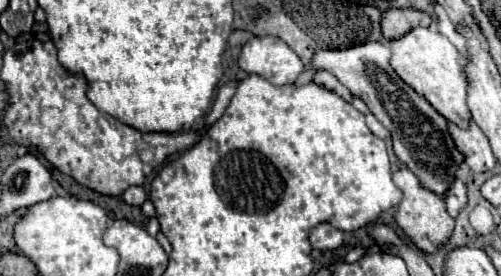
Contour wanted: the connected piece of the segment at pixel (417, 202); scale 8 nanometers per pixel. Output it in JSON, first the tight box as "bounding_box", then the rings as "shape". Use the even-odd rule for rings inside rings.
{"bounding_box":[394,168,454,254],"shape":[[[400,168],[398,172],[394,172],[394,184],[404,192],[402,202],[398,204],[398,212],[396,212],[396,224],[402,228],[402,232],[426,254],[436,254],[440,246],[444,246],[452,232],[454,232],[454,218],[448,216],[448,212],[444,210],[444,200],[436,198],[436,194],[432,194],[430,190],[424,190],[420,186],[420,182],[416,182],[416,176],[408,170],[408,168]]]}

